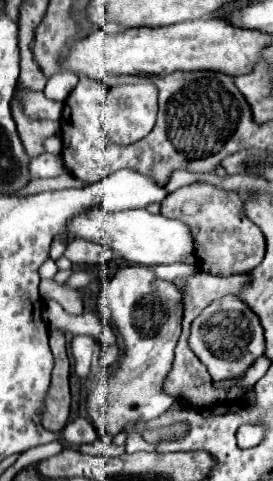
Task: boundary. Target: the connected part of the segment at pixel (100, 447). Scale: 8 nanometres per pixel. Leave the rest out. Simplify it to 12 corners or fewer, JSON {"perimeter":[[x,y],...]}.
{"perimeter":[[110,436],[88,444],[86,454],[118,456],[122,450],[114,446]]}

